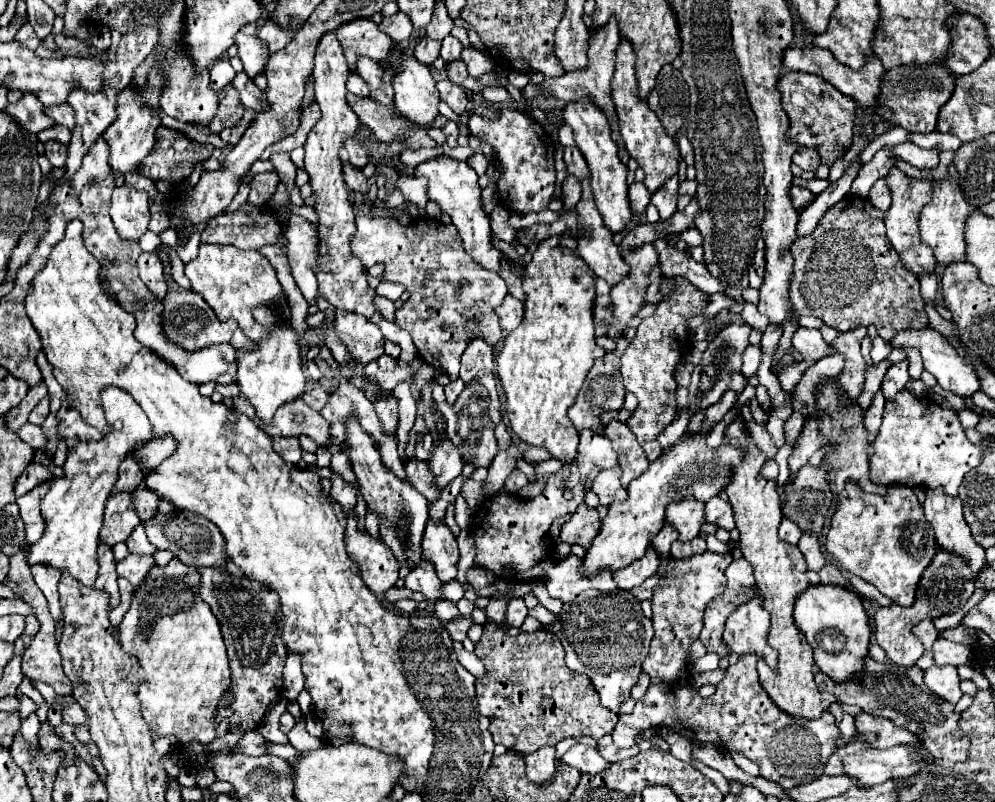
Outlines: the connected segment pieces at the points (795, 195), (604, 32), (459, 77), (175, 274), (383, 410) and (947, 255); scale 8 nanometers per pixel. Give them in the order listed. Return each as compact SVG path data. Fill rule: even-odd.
M792 184L790 186L790 200L792 200L792 206L796 208L796 210L800 210L800 208L804 208L810 200L812 200L812 192L808 190L808 188L804 188L804 186L798 186L798 184Z
M610 20L608 26L604 26L600 32L592 32L592 38L588 42L588 68L586 70L576 70L572 74L562 74L558 76L556 80L544 80L540 86L534 86L534 84L528 84L524 88L524 94L528 98L532 96L538 96L538 94L544 94L544 96L552 96L552 98L558 98L558 100L566 100L566 102L574 102L574 100L584 100L584 98L590 98L594 106L598 106L608 122L610 122L610 128L612 128L612 140L622 148L624 142L618 134L618 124L616 124L616 110L614 110L614 102L612 102L612 74L614 74L614 60L616 60L616 46L620 42L620 34L618 34L618 24L616 20Z
M456 60L456 62L450 62L446 66L446 72L448 72L448 80L454 82L454 84L462 84L466 78L468 78L468 72L466 72L466 64L462 60Z
M161 244L162 247L168 252L171 263L172 263L172 277L174 281L184 289L190 289L190 281L184 274L184 263L177 255L176 249L166 244Z
M382 392L376 402L374 402L376 414L382 424L382 432L388 436L396 434L398 428L398 400L394 398L392 392Z
M948 166L948 176L942 180L932 180L932 200L920 212L920 234L922 240L934 250L934 256L940 264L948 266L950 262L964 262L964 220L968 212L976 210L972 204L964 202L964 196L958 186L958 172L956 166Z

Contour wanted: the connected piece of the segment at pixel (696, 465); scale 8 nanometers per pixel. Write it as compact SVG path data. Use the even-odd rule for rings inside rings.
M698 432L694 436L684 436L672 448L662 452L658 460L654 460L648 470L630 482L628 498L624 502L612 502L608 514L600 520L600 532L586 550L584 570L588 574L596 574L600 570L620 570L642 558L650 540L660 532L666 506L676 500L696 498L708 502L712 496L722 492L724 484L728 484L728 466L740 460L740 452L736 448L724 448L724 442L712 450L706 444L706 434Z

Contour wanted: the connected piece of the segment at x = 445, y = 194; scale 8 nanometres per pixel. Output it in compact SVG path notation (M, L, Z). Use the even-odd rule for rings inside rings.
M440 156L440 158L428 160L428 162L422 162L420 166L416 166L414 176L428 178L430 200L434 200L442 208L442 212L446 212L452 218L452 222L462 238L464 250L472 256L472 260L476 264L480 264L482 268L492 270L492 272L500 272L502 268L504 270L508 268L508 270L516 272L520 278L524 276L524 264L514 262L514 260L504 262L504 254L494 248L492 230L490 230L490 216L482 210L482 190L478 186L478 176L476 176L476 172L472 172L472 168L468 168L466 162L458 162L454 158Z

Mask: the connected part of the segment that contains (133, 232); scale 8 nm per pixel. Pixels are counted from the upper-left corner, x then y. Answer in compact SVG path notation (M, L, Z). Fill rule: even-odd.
M128 184L114 188L110 218L116 226L116 232L126 240L140 240L150 222L148 206L148 194L144 190L136 190Z

